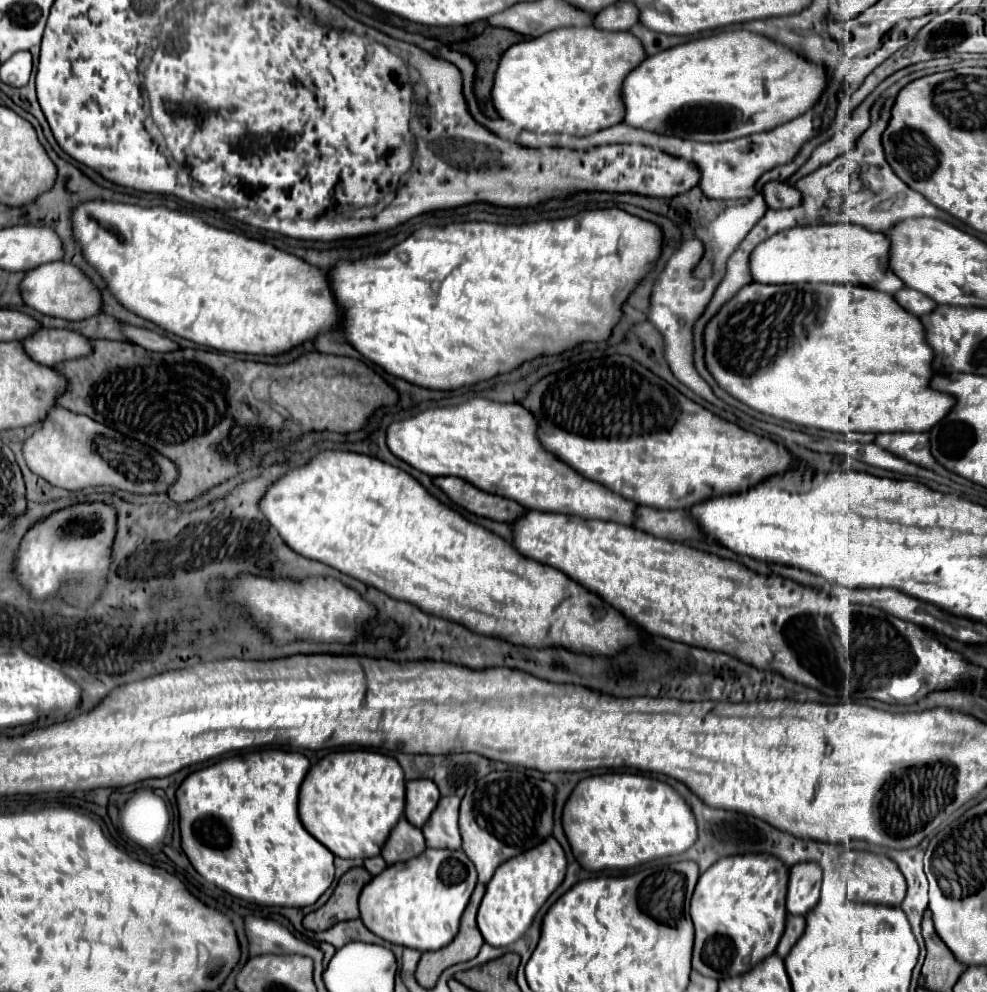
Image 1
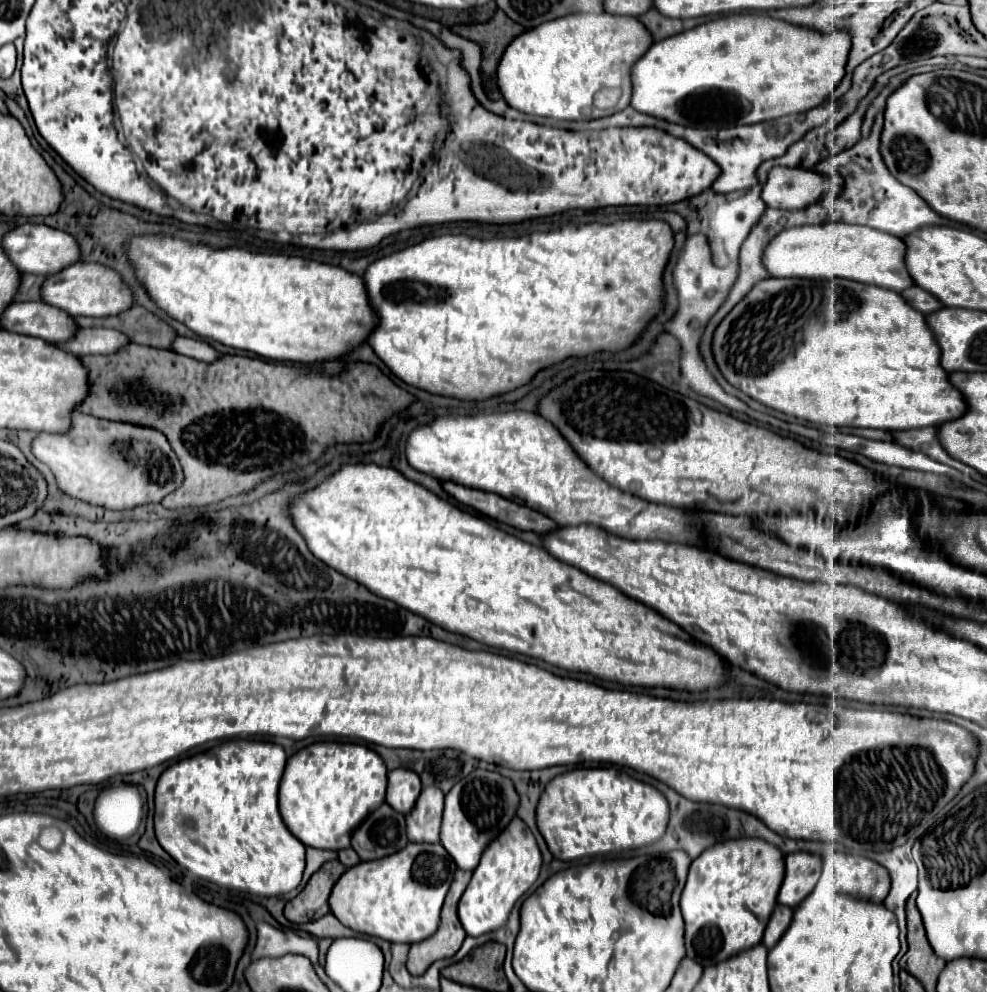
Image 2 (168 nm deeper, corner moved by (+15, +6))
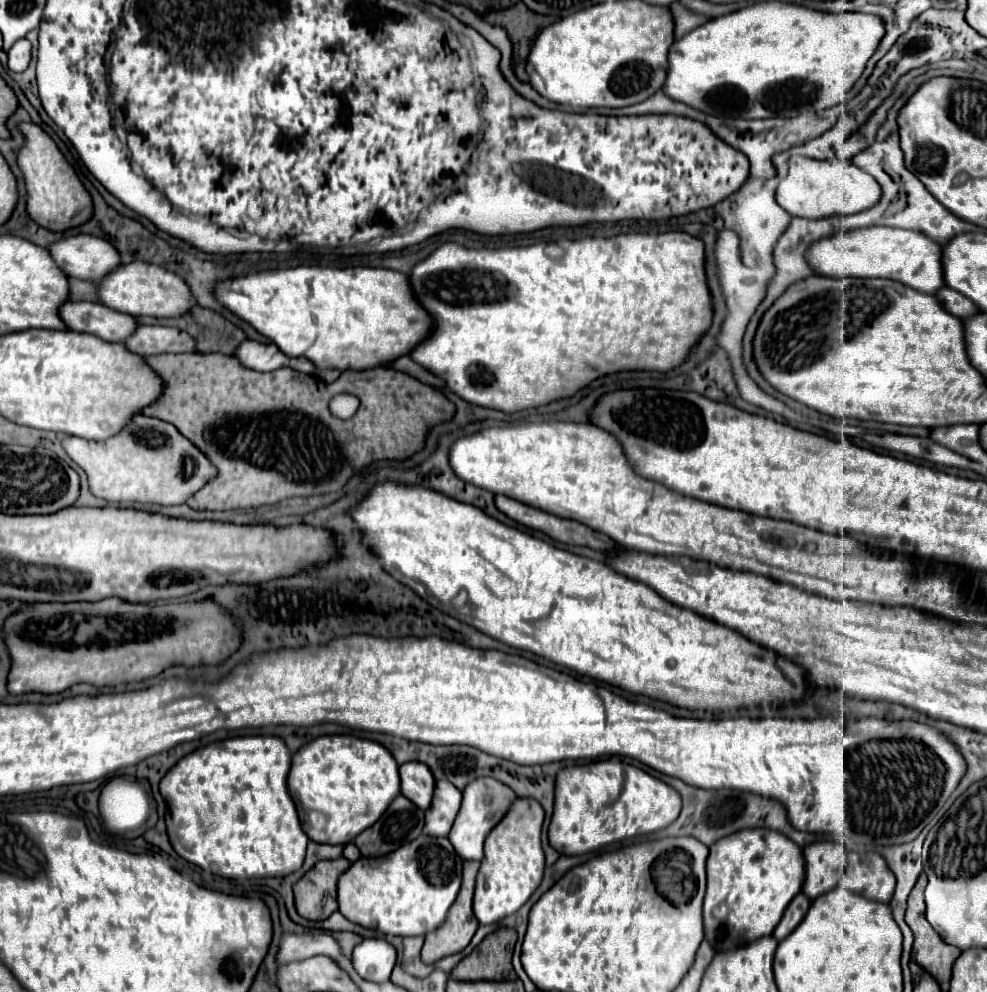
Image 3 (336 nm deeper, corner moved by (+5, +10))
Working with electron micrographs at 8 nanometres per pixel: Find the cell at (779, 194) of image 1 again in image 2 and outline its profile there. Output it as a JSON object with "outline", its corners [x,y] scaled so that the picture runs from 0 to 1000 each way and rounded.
{"outline":[[[783,168],[773,186],[773,203],[783,211],[816,211],[834,197],[848,201],[854,195],[852,176],[840,178],[812,168]]]}

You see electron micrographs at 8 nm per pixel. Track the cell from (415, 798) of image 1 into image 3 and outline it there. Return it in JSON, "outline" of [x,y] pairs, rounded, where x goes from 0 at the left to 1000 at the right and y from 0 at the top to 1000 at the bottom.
{"outline":[[[408,769],[404,773],[406,781],[406,799],[416,805],[425,816],[433,816],[439,803],[441,785],[431,769]]]}

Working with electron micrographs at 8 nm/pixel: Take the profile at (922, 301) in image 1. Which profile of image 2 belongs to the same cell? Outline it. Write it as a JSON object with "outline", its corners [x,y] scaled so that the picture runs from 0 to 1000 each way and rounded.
{"outline":[[[933,289],[917,291],[913,297],[917,299],[917,303],[919,303],[923,309],[927,309],[929,314],[933,314],[933,316],[937,316],[937,318],[947,316],[947,314],[951,314],[951,311],[955,309],[955,305],[949,303],[949,299],[945,299],[943,295],[939,295],[939,293],[933,291]]]}

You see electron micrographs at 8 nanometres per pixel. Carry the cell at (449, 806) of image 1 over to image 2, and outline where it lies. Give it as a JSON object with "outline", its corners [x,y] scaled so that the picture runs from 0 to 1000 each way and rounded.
{"outline":[[[431,793],[412,822],[412,842],[418,850],[443,850],[449,822],[449,799],[445,793]]]}

